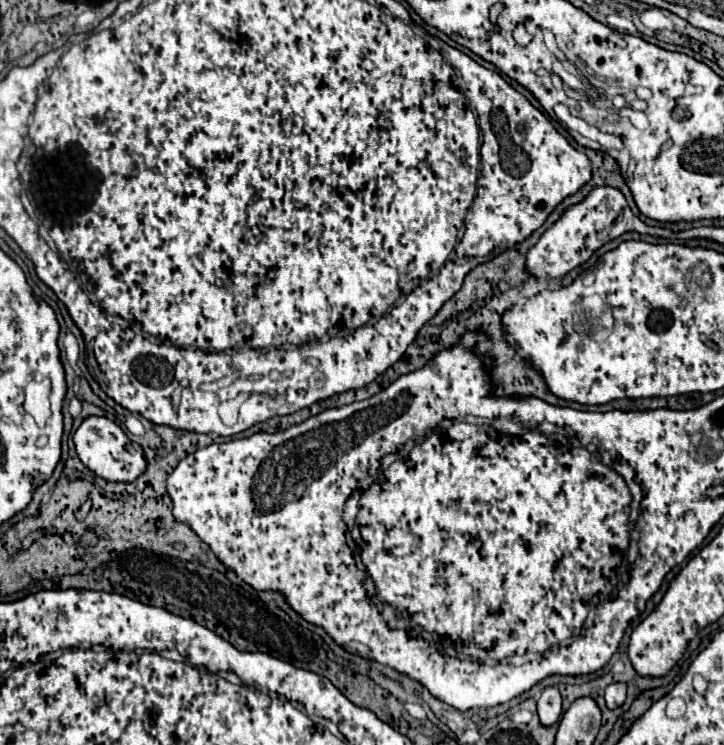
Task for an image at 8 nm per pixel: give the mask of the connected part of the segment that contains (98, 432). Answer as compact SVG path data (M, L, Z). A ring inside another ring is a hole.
M98 416L84 418L74 434L74 446L76 446L78 458L82 460L82 464L106 480L132 482L146 470L142 448L138 444L134 448L132 440L124 434L124 430L108 418L98 418Z

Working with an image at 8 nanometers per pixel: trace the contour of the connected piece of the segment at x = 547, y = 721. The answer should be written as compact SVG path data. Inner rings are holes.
M546 686L538 698L538 716L544 726L552 726L562 714L562 696L556 686Z

